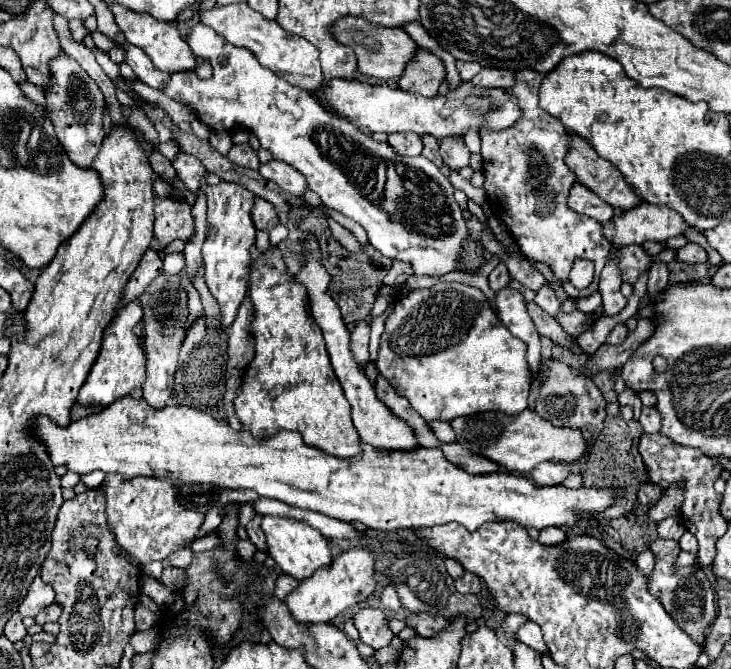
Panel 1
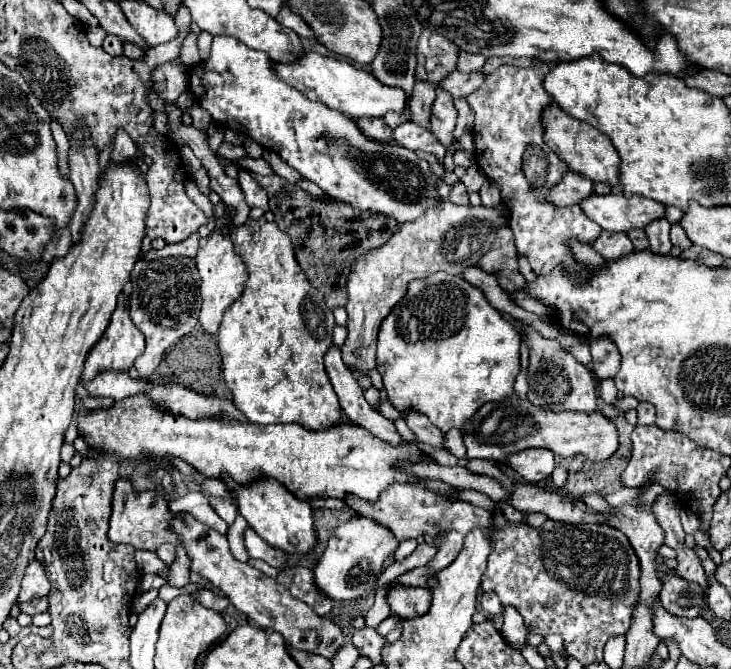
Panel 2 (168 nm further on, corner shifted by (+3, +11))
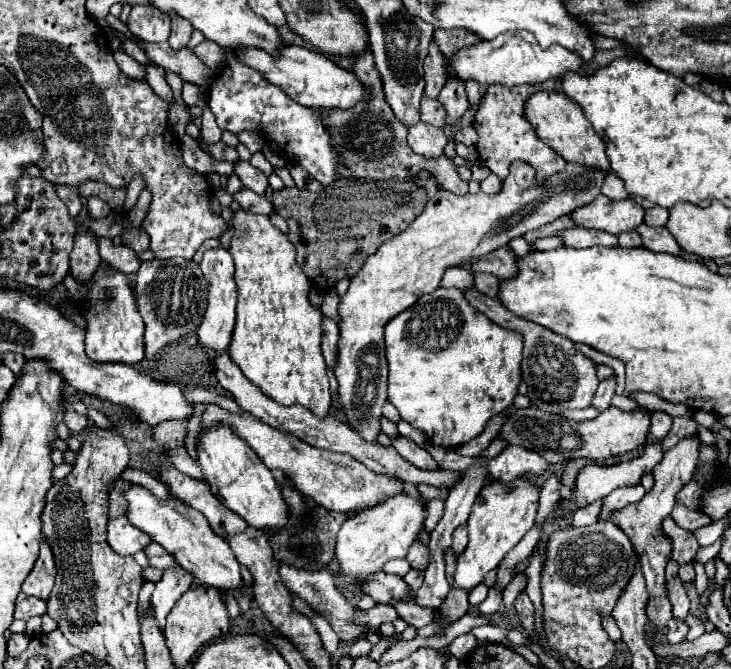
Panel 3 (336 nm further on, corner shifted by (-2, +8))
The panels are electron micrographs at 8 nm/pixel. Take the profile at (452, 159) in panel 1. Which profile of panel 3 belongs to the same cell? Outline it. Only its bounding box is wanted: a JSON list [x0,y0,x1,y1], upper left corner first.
[420,96,446,128]

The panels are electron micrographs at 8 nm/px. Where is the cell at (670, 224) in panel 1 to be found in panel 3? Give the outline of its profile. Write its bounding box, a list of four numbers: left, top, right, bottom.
[572,194,644,234]

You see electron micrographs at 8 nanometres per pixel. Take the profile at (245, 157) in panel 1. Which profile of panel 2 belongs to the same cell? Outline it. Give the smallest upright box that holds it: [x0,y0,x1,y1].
[217,143,245,161]

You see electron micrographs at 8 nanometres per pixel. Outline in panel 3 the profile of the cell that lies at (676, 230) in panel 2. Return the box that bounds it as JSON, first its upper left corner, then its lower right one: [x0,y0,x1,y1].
[636,224,682,254]

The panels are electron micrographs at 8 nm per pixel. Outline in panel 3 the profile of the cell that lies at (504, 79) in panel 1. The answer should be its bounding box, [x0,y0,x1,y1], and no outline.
[438,78,470,126]

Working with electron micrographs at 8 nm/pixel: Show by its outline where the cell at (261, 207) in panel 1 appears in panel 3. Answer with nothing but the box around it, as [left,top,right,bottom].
[234,162,268,194]

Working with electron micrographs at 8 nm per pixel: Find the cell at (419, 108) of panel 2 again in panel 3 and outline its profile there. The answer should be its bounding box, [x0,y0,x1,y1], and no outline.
[424,42,446,98]

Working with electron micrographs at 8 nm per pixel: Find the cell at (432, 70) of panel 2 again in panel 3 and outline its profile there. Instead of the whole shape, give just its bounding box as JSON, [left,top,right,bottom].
[434,28,478,60]

